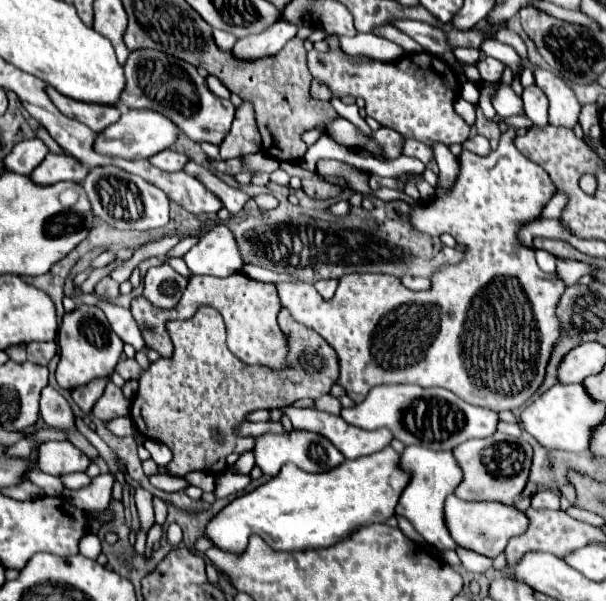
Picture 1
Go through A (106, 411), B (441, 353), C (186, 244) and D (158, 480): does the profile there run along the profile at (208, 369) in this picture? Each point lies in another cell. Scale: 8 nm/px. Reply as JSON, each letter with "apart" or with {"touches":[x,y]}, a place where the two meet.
{"A":{"touches":[130,407]},"B":{"touches":[317,334]},"C":"apart","D":{"touches":[175,476]}}

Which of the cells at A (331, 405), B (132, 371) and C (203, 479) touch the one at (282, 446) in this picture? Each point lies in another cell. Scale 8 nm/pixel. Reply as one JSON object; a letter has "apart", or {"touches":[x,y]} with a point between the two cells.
{"A":"apart","B":"apart","C":"apart"}

